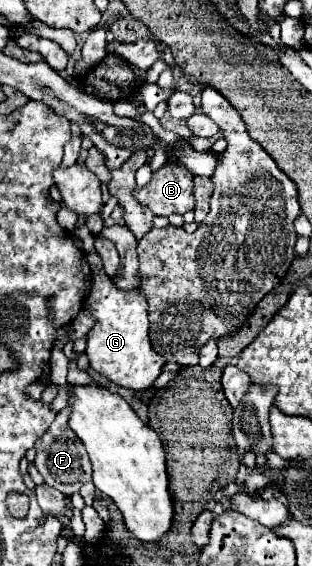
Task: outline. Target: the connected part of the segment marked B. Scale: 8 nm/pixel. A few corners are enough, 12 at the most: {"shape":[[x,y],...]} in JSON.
{"shape":[[177,159],[133,195],[155,215],[195,209],[193,173]]}

